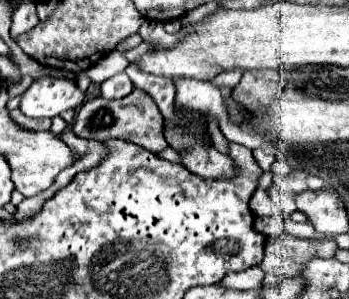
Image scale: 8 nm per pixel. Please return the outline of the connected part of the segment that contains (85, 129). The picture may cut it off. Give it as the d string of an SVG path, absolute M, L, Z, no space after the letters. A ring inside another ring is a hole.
M133 90L129 96L119 100L107 100L101 96L87 100L77 112L77 118L73 122L73 132L81 138L93 138L101 142L109 138L125 138L133 144L143 146L153 154L159 154L165 148L169 148L169 142L163 136L163 116L155 100L143 90Z

